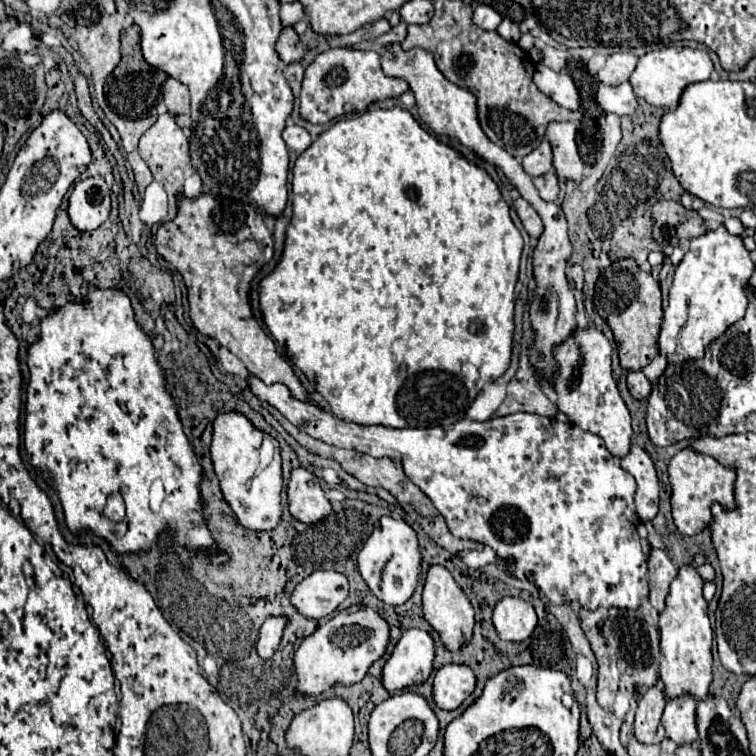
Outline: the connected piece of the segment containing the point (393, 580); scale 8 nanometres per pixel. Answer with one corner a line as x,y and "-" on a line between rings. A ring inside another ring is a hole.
383,516
377,528
373,530
373,534
369,536
369,540
363,544
357,558
357,568
363,580
367,582
369,590
379,600
391,606
405,604
413,596
421,572
421,552
415,530
403,520
393,520
391,516

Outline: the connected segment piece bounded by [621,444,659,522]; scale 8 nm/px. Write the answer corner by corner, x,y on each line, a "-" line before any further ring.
633,444
631,452
621,458
621,466
637,482
635,506
641,522
651,522
659,508
659,482
651,458
645,454
643,448

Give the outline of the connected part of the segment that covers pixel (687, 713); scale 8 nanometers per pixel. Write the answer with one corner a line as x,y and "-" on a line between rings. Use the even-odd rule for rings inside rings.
691,696
667,698
661,724
665,726
667,738
677,742
679,746
693,744
699,738
695,724
695,700

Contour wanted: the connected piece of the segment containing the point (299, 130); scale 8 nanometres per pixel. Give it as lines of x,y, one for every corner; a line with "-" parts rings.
289,124
283,130
283,140
295,152
305,152
311,146
311,142
313,142
309,132
303,126
297,126
297,124

